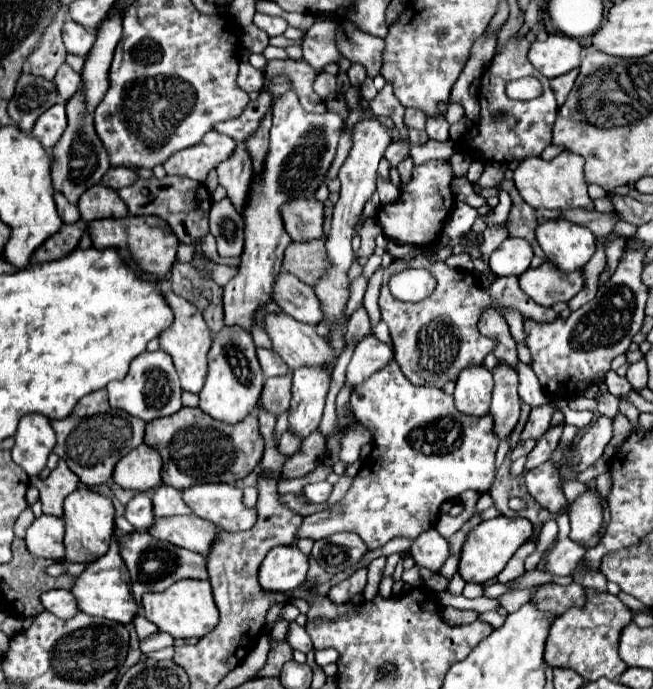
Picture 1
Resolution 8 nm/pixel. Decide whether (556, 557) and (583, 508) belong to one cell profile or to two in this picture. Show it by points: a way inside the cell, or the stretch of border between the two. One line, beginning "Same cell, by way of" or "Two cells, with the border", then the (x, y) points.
Two cells, with the border (566, 510), (570, 517), (571, 523), (570, 539), (578, 543), (578, 545), (584, 547), (584, 549), (586, 550)

